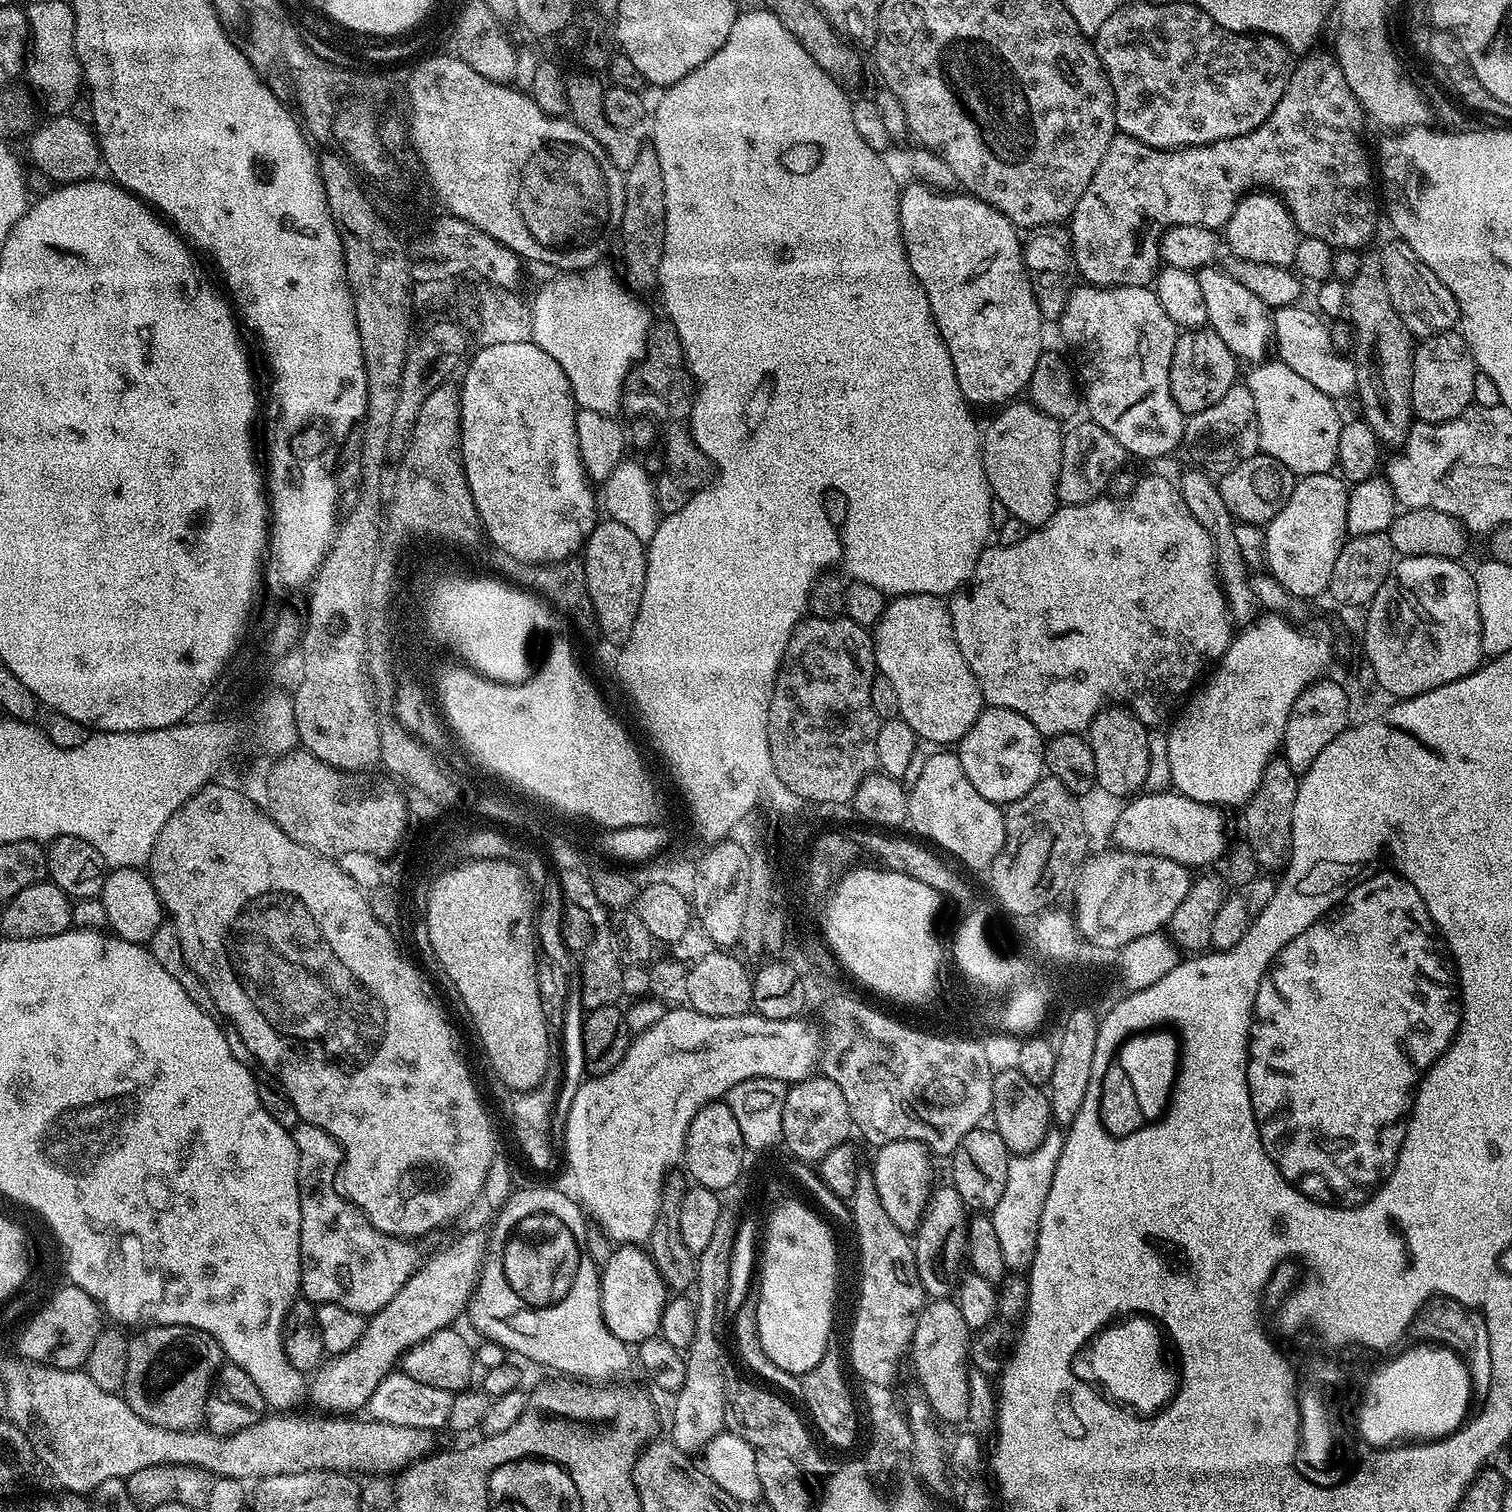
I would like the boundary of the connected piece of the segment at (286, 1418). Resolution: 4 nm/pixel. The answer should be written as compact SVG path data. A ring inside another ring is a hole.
M9 1364L4 1370L2 1383L8 1398L7 1419L17 1424L29 1437L35 1438L38 1444L40 1439L43 1463L44 1460L48 1463L53 1478L60 1483L59 1487L77 1494L90 1494L110 1478L127 1478L134 1474L134 1470L146 1470L146 1466L159 1464L185 1464L206 1470L216 1478L225 1476L245 1482L259 1482L272 1475L298 1474L304 1471L347 1474L397 1472L429 1455L434 1448L433 1433L429 1429L394 1426L371 1418L343 1420L340 1416L268 1414L254 1426L246 1426L246 1430L238 1430L229 1436L190 1428L170 1430L154 1426L134 1414L123 1395L102 1390L88 1377L87 1371L53 1368L51 1364Z

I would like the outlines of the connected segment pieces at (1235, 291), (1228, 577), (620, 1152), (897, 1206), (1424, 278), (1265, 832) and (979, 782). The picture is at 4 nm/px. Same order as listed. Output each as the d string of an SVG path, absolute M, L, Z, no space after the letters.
M1209 266L1201 268L1196 273L1198 287L1206 301L1206 314L1208 315L1207 327L1226 342L1226 346L1241 361L1252 360L1260 362L1269 355L1270 341L1273 339L1273 317L1270 310L1258 298L1258 294L1246 290L1246 286L1234 282L1230 274L1223 267Z
M1189 467L1189 472L1184 472L1178 479L1178 487L1182 502L1186 502L1186 510L1202 522L1206 534L1210 534L1212 545L1216 548L1216 573L1220 576L1220 586L1228 602L1228 610L1233 617L1240 622L1251 622L1258 615L1258 603L1252 590L1248 577L1250 570L1238 550L1238 541L1234 539L1234 526L1237 521L1234 519L1231 510L1222 502L1220 485L1209 473L1199 467Z
M690 1006L684 1008L669 1007L658 1018L656 1024L652 1024L644 1032L639 1033L629 1043L626 1050L626 1058L614 1066L614 1070L601 1072L583 1081L583 1089L587 1092L588 1098L593 1104L584 1104L585 1093L578 1091L574 1096L574 1102L570 1106L570 1114L566 1122L564 1131L564 1143L562 1151L568 1155L568 1168L572 1171L572 1180L576 1183L575 1199L589 1217L596 1219L595 1227L603 1231L604 1235L613 1242L627 1242L632 1246L640 1246L647 1241L649 1234L654 1230L654 1222L660 1213L660 1203L664 1186L669 1179L672 1167L681 1163L684 1154L684 1139L690 1130L690 1122L694 1122L694 1114L702 1110L704 1104L711 1104L713 1100L727 1097L728 1091L734 1086L738 1086L743 1080L753 1080L754 1078L770 1078L780 1080L785 1086L791 1086L798 1080L806 1080L817 1071L820 1057L822 1055L822 1032L815 1028L810 1021L805 1018L794 1020L775 1020L766 1018L759 1014L749 1014L747 1016L735 1016L734 1018L714 1018L710 1014L702 1014Z
M913 1140L886 1142L879 1145L875 1152L876 1161L871 1161L870 1167L878 1199L882 1201L882 1207L886 1214L890 1214L890 1219L894 1221L894 1226L898 1226L898 1230L915 1233L928 1205L928 1193L934 1184L932 1168L928 1165L929 1153L924 1145Z
M1397 241L1388 258L1385 257L1384 281L1391 305L1401 318L1409 333L1417 339L1428 339L1438 333L1453 331L1460 318L1460 307L1457 299L1446 288L1437 275L1418 258L1403 241Z
M1273 758L1262 774L1262 782L1248 803L1243 805L1244 836L1243 839L1254 850L1254 858L1258 858L1261 869L1279 869L1287 861L1292 851L1292 823L1294 822L1294 798L1298 798L1300 785L1298 773L1290 770L1288 763L1282 758Z
M985 707L980 717L961 738L958 755L966 778L974 785L974 790L990 802L1007 806L1026 794L1045 775L1045 737L1022 714L1005 708Z

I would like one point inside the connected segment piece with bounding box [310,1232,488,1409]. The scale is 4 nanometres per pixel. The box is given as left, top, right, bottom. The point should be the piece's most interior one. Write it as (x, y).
(439, 1291)

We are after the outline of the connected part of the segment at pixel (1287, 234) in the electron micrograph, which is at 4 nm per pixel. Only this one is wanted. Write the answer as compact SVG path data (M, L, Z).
M1252 190L1240 197L1234 214L1222 229L1226 248L1229 248L1232 256L1246 258L1250 262L1292 266L1294 254L1298 254L1298 242L1302 237L1283 199L1276 194L1267 196L1264 192L1267 191Z

